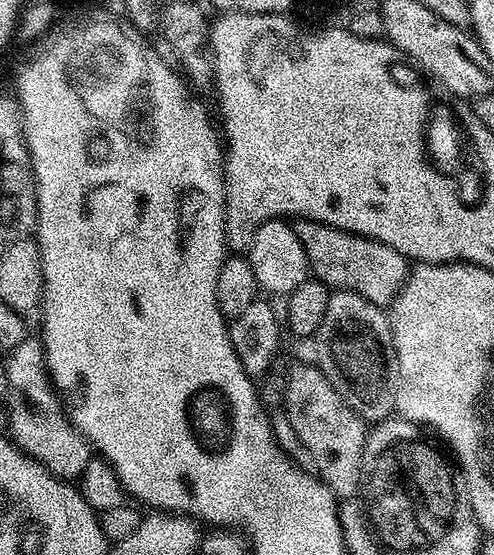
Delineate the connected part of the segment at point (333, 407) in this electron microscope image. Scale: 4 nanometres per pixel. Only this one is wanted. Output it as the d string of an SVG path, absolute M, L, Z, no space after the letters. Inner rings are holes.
M319 364L296 365L288 373L284 381L284 413L288 416L288 425L292 433L308 448L312 456L314 472L337 499L352 499L362 489L362 463L364 462L364 445L368 442L369 426L363 417L359 417L352 408L344 402L342 395L326 379Z

